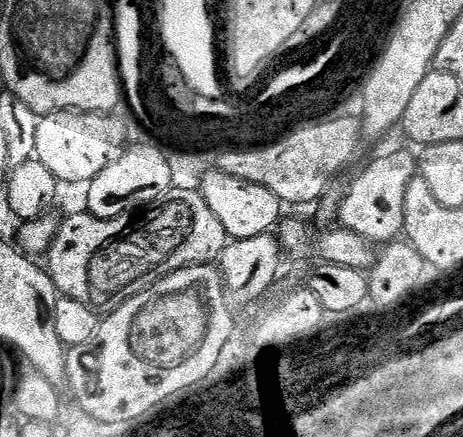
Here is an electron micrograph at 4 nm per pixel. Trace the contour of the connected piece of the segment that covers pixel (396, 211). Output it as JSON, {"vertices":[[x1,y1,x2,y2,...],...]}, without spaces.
{"vertices":[[392,151,368,163,352,179,348,192,338,203,339,226,368,240,369,244,387,245,404,234,403,217,407,185,418,175,418,159,408,151]]}

